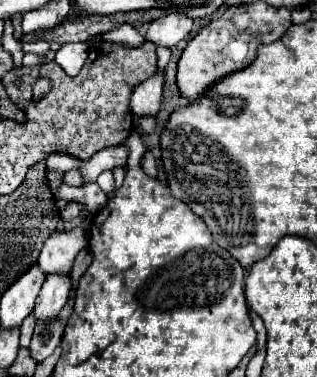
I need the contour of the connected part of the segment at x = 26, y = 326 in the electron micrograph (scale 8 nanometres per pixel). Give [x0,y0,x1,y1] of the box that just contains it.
[21,313,35,345]

